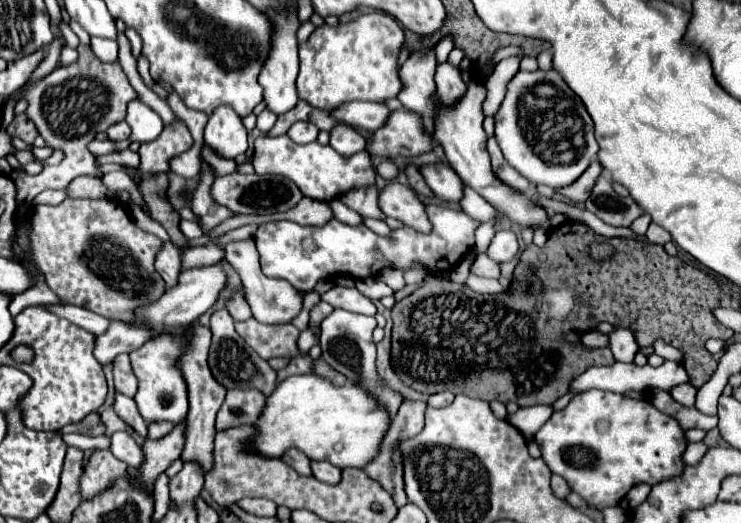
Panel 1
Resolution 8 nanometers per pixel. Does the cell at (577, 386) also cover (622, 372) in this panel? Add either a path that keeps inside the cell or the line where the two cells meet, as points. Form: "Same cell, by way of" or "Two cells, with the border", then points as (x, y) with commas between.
Same cell, by way of (600, 382)

